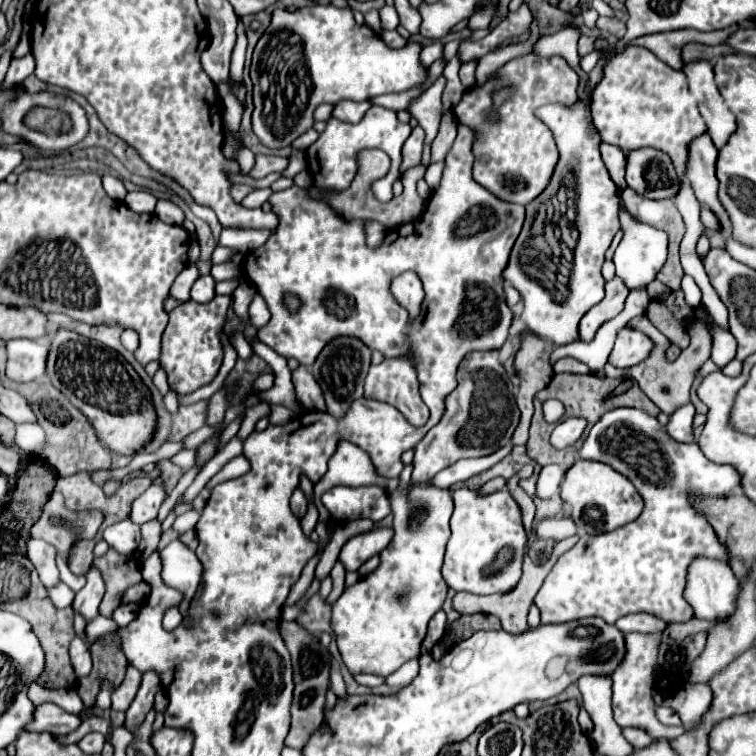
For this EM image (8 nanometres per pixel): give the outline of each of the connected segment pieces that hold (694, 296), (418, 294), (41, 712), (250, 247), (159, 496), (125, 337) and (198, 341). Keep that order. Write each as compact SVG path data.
M684 275L684 279L682 279L682 291L686 293L686 301L688 303L698 303L700 301L700 289L698 289L698 285L694 283L694 279L690 277L690 275Z
M406 271L392 281L390 289L392 289L392 295L396 297L396 301L408 309L410 319L414 321L420 315L422 301L424 301L424 289L422 289L420 277L414 271Z
M44 703L44 705L38 705L32 727L28 725L28 731L48 731L52 735L68 735L76 731L80 723L82 721L78 715L64 713L60 707Z
M223 228L219 245L228 248L234 248L243 254L249 253L264 245L264 241L270 237L272 231L268 229L234 229L234 228Z
M150 487L144 495L140 495L134 503L132 503L132 513L130 513L130 519L136 523L136 525L142 525L150 519L156 517L160 505L164 501L164 491L160 487Z
M126 329L122 333L122 345L128 349L128 351L136 351L138 349L138 333L134 329Z
M216 295L208 303L196 303L190 299L170 311L170 321L162 335L160 365L166 369L168 383L178 395L192 393L198 387L208 385L216 377L224 357L220 335L226 323L228 307L230 307L230 297Z

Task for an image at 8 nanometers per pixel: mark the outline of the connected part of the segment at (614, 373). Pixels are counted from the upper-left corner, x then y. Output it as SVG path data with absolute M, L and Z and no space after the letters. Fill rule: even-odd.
M640 315L627 324L628 327L638 329L642 328L642 332L653 341L654 347L648 358L644 359L642 363L634 365L634 367L628 367L628 369L618 369L610 363L606 363L604 371L608 377L632 377L634 381L638 381L638 385L666 415L672 415L678 407L686 405L690 401L690 389L692 389L692 383L694 383L694 377L698 373L698 369L710 359L710 349L712 349L712 337L708 333L706 325L702 321L694 321L690 325L690 345L688 349L684 349L680 353L680 357L674 362L666 360L665 351L671 345L670 341L659 332L649 321L646 315Z

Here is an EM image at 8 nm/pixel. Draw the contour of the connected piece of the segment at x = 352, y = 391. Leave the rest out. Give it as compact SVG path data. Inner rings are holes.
M340 335L340 337L334 337L322 351L320 355L316 357L314 365L310 367L314 379L318 381L318 385L322 387L324 391L324 399L326 399L326 411L336 417L336 419L342 419L344 413L348 411L348 405L362 397L364 393L364 379L368 375L368 369L370 369L370 357L372 357L372 349L362 343L358 337L348 337L348 335Z

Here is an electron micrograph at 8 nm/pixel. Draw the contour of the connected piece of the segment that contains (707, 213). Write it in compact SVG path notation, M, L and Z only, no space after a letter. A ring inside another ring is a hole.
M700 205L700 221L706 229L712 229L712 231L718 231L720 233L720 219L716 217L714 211L710 211L708 207Z

